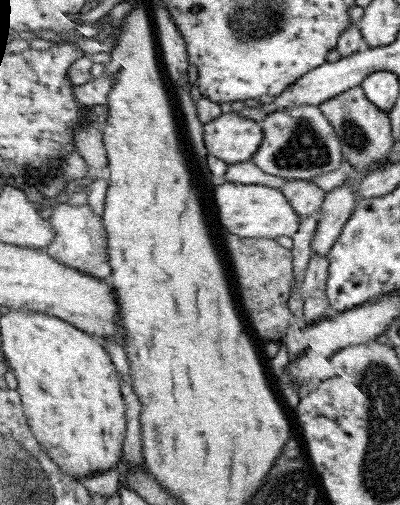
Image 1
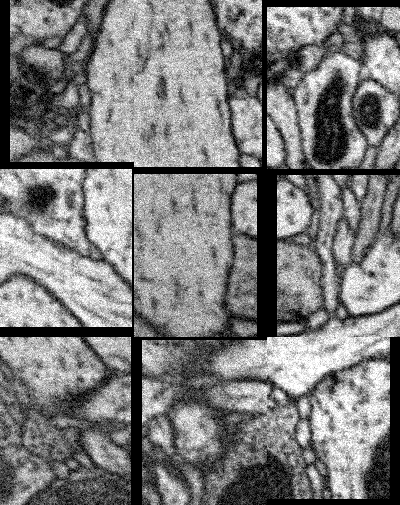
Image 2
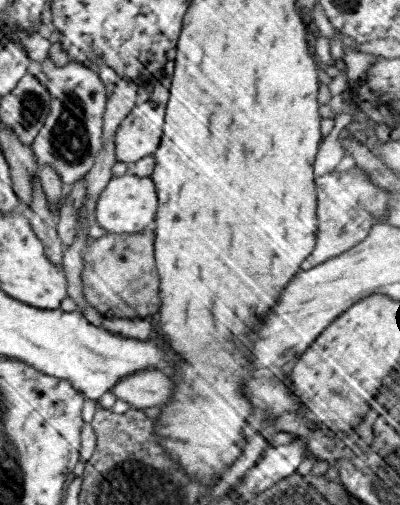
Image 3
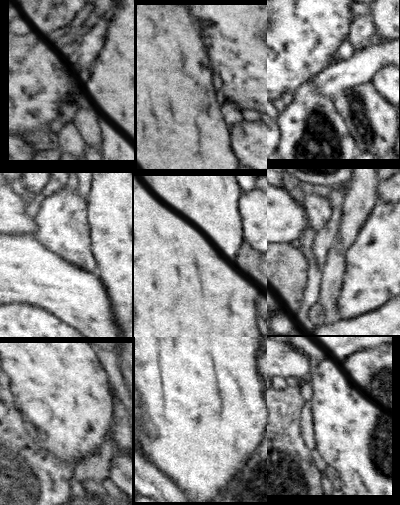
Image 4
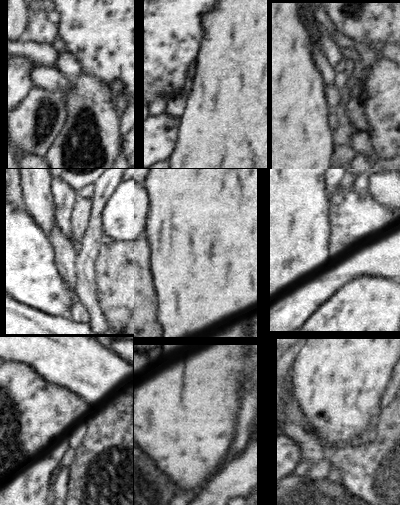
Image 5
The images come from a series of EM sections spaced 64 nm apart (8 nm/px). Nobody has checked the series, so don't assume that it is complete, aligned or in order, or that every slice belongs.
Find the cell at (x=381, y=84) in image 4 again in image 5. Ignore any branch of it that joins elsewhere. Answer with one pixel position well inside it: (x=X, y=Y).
(x=14, y=82)

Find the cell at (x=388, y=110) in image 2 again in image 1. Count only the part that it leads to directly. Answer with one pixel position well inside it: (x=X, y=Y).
(x=367, y=135)

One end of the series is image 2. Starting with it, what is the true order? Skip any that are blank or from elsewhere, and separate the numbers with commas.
2, 3, 5, 4, 1

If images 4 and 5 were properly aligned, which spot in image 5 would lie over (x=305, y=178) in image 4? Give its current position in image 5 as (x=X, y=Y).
(x=96, y=177)

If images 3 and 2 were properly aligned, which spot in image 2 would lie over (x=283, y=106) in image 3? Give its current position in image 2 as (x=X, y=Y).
(x=126, y=99)

